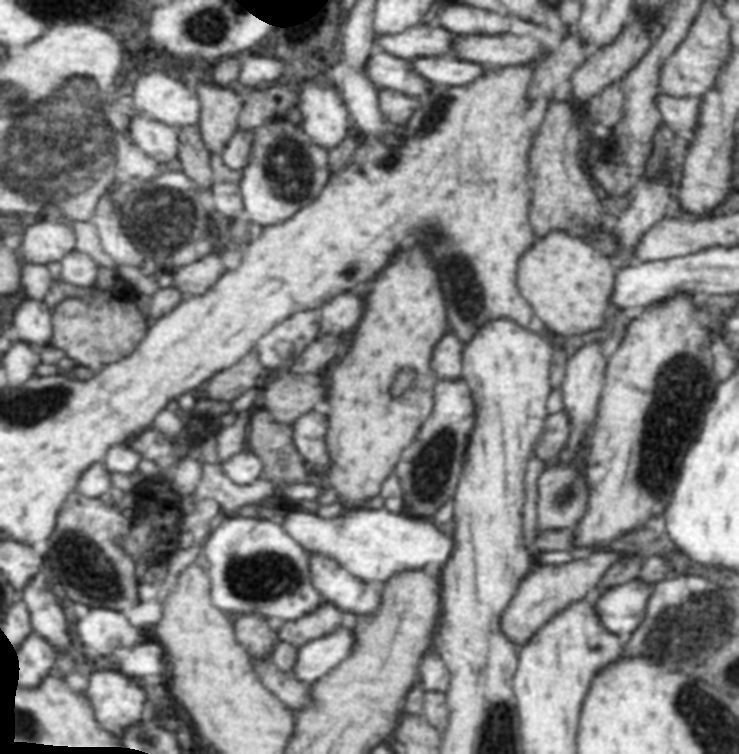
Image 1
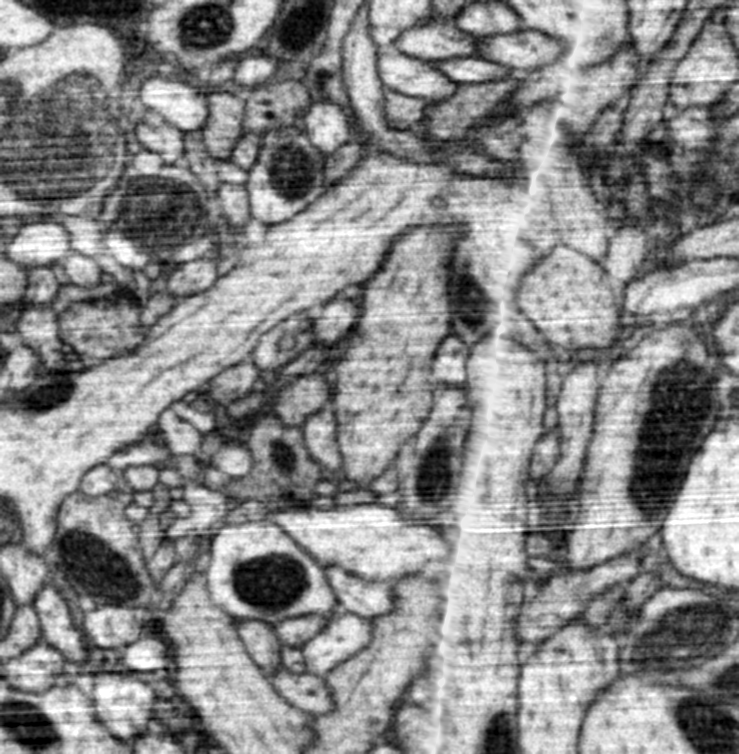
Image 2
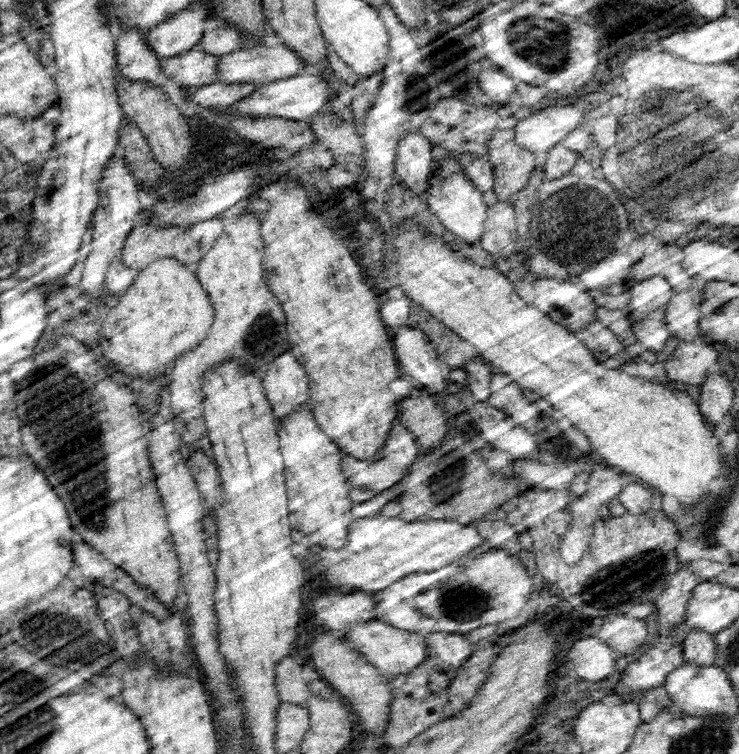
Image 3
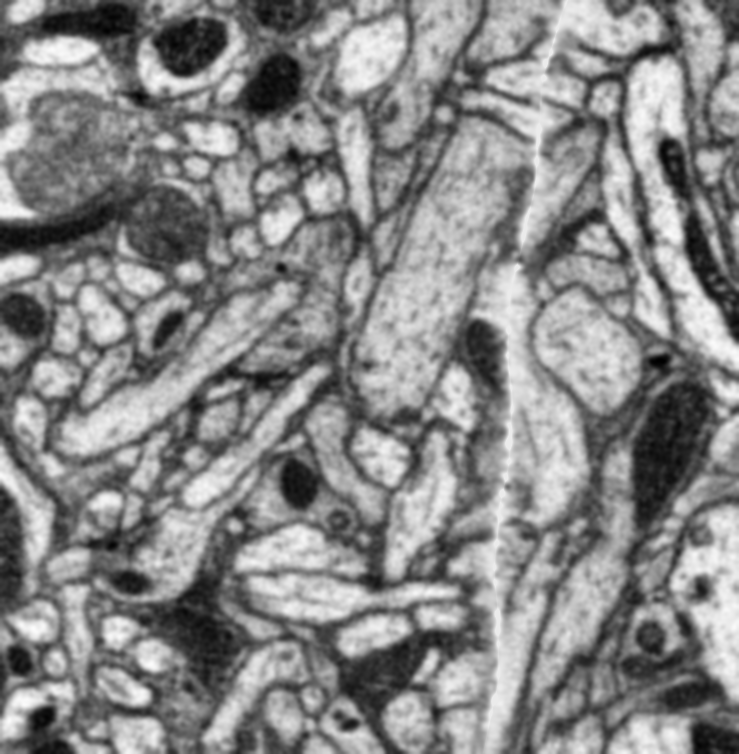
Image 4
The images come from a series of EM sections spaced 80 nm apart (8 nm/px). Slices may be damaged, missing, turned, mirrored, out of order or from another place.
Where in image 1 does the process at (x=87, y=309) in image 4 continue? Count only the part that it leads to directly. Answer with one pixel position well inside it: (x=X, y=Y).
(x=78, y=269)

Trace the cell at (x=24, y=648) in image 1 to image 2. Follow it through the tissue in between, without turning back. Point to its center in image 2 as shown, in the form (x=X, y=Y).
(x=40, y=663)

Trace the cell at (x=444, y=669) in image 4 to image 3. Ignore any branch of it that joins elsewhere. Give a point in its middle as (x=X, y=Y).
(x=292, y=689)

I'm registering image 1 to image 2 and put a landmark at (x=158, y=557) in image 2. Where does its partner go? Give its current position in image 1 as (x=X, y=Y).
(x=157, y=563)

